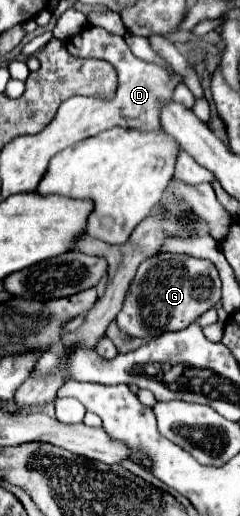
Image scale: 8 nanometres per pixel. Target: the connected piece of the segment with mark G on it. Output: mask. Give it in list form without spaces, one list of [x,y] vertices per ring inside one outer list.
[[[159,253],[139,265],[123,309],[117,315],[117,325],[129,337],[157,337],[165,331],[185,329],[219,299],[221,279],[211,261],[189,255]]]

